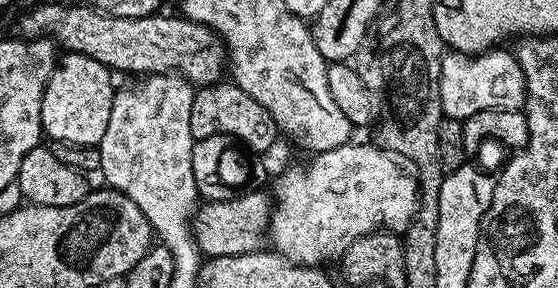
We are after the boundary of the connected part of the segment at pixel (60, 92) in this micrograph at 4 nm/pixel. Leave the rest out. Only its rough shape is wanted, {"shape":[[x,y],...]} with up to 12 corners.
{"shape":[[68,53],[42,97],[49,140],[94,147],[113,72]]}

